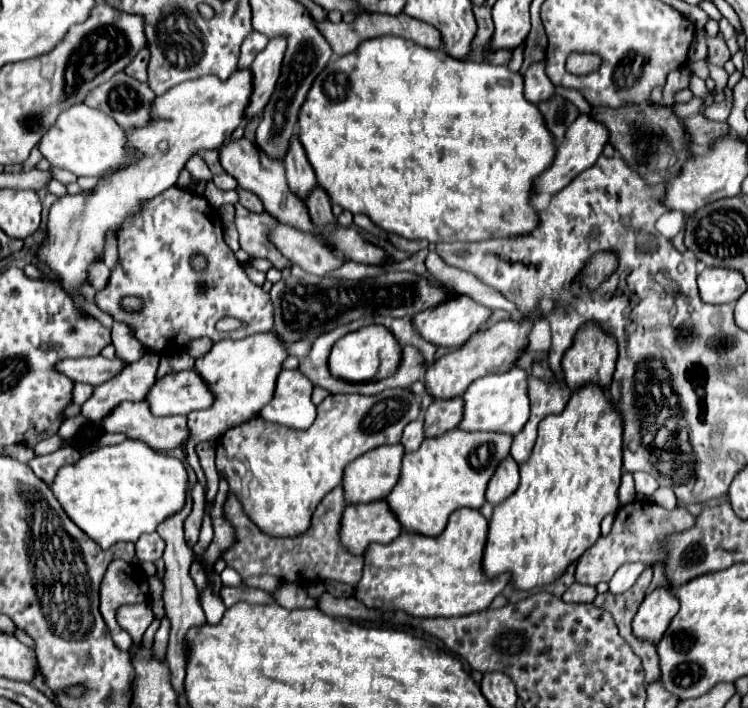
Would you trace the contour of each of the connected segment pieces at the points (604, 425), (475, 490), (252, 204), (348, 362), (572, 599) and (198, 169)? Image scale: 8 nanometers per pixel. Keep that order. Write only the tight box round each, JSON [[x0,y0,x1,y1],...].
[[482,385,622,591],[386,429,514,535],[236,187,264,213],[328,325,402,383],[562,583,596,603],[186,155,212,181]]

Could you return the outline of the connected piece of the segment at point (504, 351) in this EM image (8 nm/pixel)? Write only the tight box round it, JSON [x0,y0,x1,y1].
[424,313,538,399]

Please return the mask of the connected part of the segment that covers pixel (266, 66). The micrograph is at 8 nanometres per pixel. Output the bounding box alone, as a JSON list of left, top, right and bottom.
[244,37,284,121]

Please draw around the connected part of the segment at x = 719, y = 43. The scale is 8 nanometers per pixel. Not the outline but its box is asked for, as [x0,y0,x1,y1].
[706,35,732,67]

